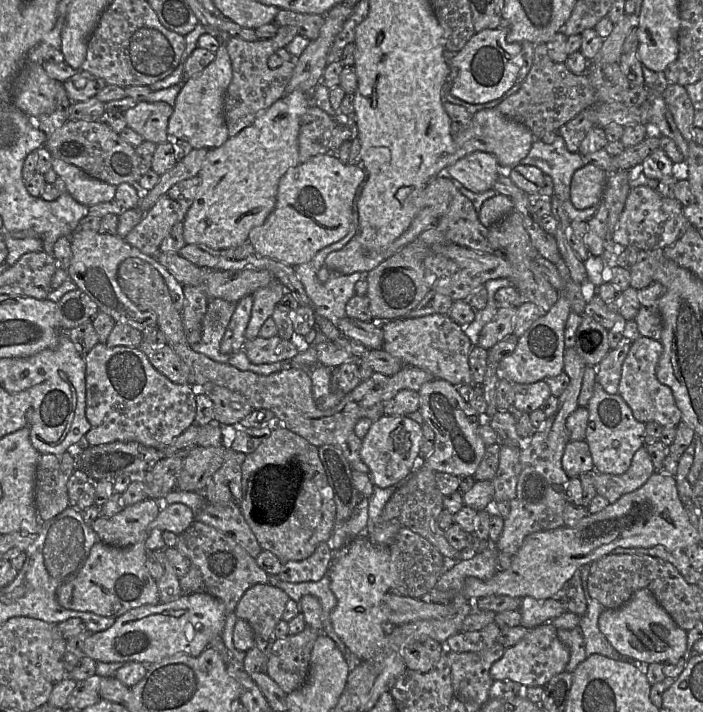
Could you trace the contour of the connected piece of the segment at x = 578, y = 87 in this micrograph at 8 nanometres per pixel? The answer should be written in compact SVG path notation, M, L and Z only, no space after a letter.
M546 43L535 45L532 67L520 89L497 105L506 118L527 127L536 139L547 131L560 127L576 117L584 109L597 103L597 96L586 75L570 71L565 63L557 63L548 56Z

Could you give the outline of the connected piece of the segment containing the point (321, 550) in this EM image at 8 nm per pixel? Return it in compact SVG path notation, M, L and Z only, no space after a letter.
M330 541L323 542L308 558L289 561L282 565L282 570L277 577L289 583L317 582L328 573L331 563Z

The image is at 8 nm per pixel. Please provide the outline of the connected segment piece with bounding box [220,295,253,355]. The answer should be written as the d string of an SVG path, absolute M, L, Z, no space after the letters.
M251 295L243 297L236 304L235 311L220 343L220 351L223 354L233 355L243 351L247 341L244 334L249 323L252 305Z

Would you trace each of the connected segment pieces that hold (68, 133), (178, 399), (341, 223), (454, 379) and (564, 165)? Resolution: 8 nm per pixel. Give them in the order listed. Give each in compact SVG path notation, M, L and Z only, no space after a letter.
M67 121L48 137L44 146L52 158L72 164L89 177L113 186L138 184L142 176L139 174L135 148L99 121Z
M98 343L85 356L86 418L90 430L83 445L97 446L115 441L135 441L164 451L186 429L194 424L197 389L176 384L161 375L138 348L108 347Z
M331 153L290 168L279 181L275 209L261 226L250 230L248 241L262 257L292 267L309 262L321 249L349 233L354 198L364 180L363 169L342 163Z
M432 314L419 318L400 318L381 323L383 331L382 350L401 360L404 366L415 366L445 380L455 387L475 385L472 379L469 354L473 347L462 327L448 315Z
M558 133L555 141L546 144L535 140L528 155L519 164L535 166L550 176L554 184L554 194L557 197L571 221L588 221L597 212L601 202L592 207L579 210L570 199L570 184L574 172L583 167L584 157L578 152L570 152L565 141Z

